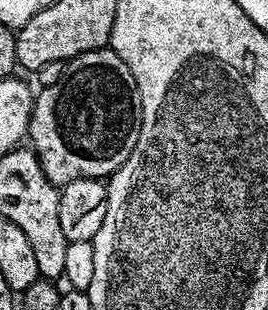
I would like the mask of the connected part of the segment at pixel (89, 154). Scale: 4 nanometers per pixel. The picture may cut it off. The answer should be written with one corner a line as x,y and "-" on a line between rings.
106,46
79,54
68,61
67,68
68,75
55,82
55,86
41,88
36,93
27,135
28,143
43,166
43,174
47,174
52,184
58,186
76,180
100,180
112,176
123,162
127,162
131,150
135,150
141,129
141,99
135,74
127,70
127,62
123,62
112,48

